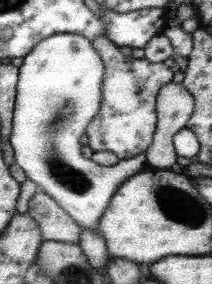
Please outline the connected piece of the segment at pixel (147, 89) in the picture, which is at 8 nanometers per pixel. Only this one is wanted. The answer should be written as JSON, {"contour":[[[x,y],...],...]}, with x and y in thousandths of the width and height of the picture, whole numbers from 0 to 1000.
{"contour":[[[481,123],[439,137],[443,165],[476,190],[500,254],[481,299],[476,394],[420,444],[425,511],[448,535],[524,535],[557,563],[594,563],[684,539],[722,507],[741,458],[741,331],[778,296],[816,285],[821,257],[769,218],[642,208],[566,183],[547,151]]]}

